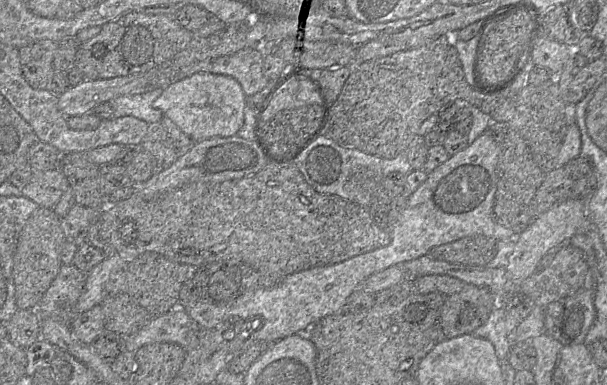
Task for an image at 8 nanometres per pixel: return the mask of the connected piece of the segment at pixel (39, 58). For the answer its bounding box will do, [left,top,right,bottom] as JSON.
[19,40,58,90]

